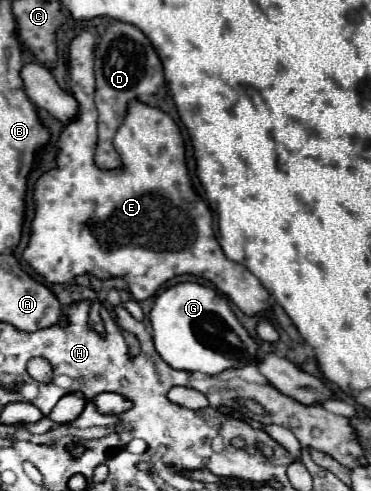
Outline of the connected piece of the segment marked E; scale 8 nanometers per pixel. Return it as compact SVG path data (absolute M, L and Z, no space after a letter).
M82 32L70 44L70 84L72 94L80 104L80 114L60 134L58 140L58 168L44 174L36 182L34 200L36 214L32 220L32 236L24 258L30 266L52 284L66 284L80 274L94 274L96 278L120 276L128 282L132 296L140 302L156 294L156 290L176 274L194 274L210 280L222 294L226 294L246 316L256 316L272 310L270 294L260 280L242 264L224 256L216 236L214 220L208 204L196 194L186 166L186 146L178 124L158 108L142 102L130 102L128 114L114 136L114 148L122 156L124 168L118 172L100 170L94 164L94 140L98 140L98 112L94 106L94 44L90 32Z

